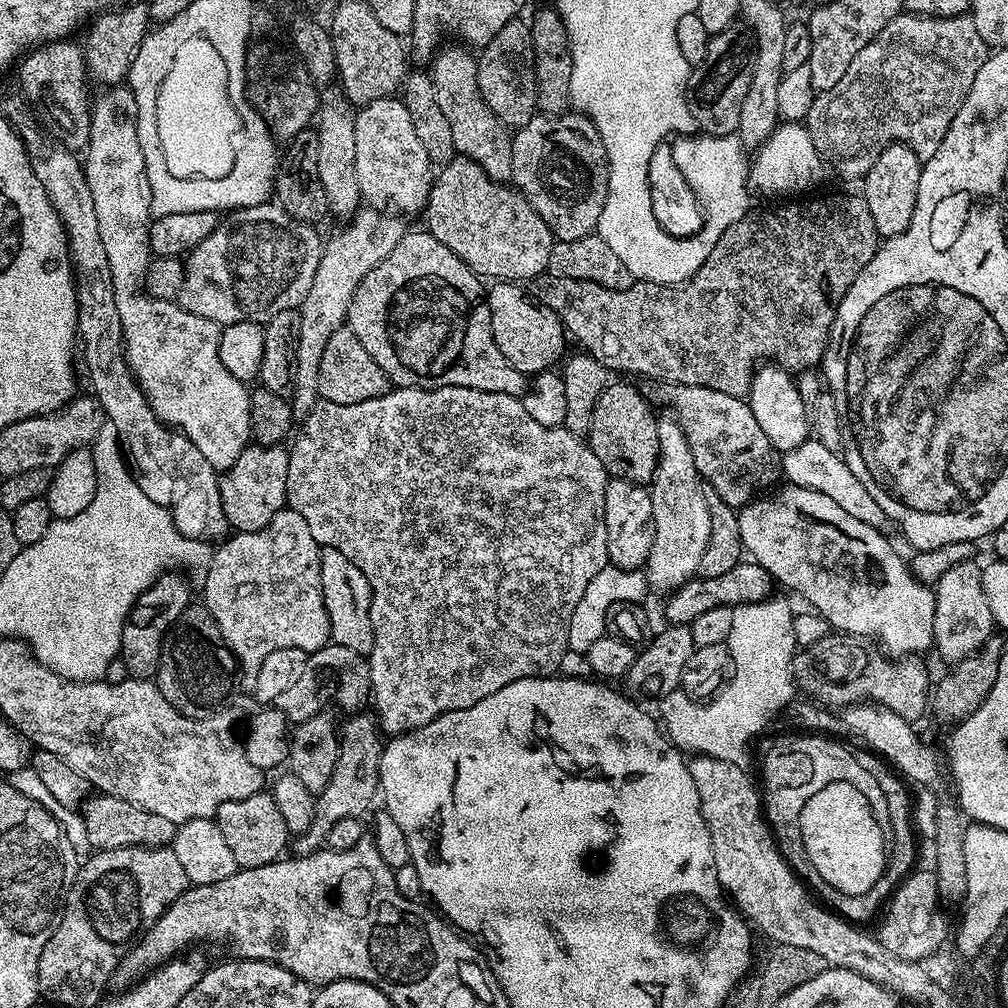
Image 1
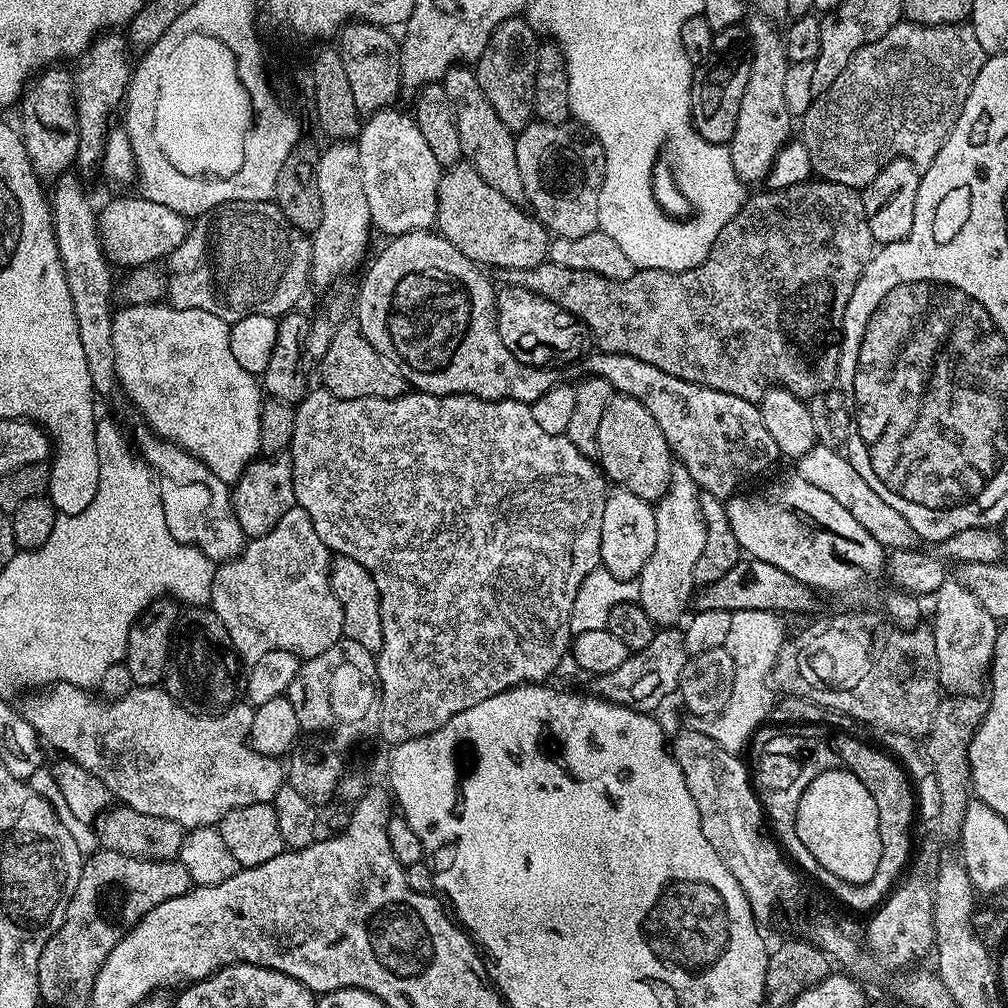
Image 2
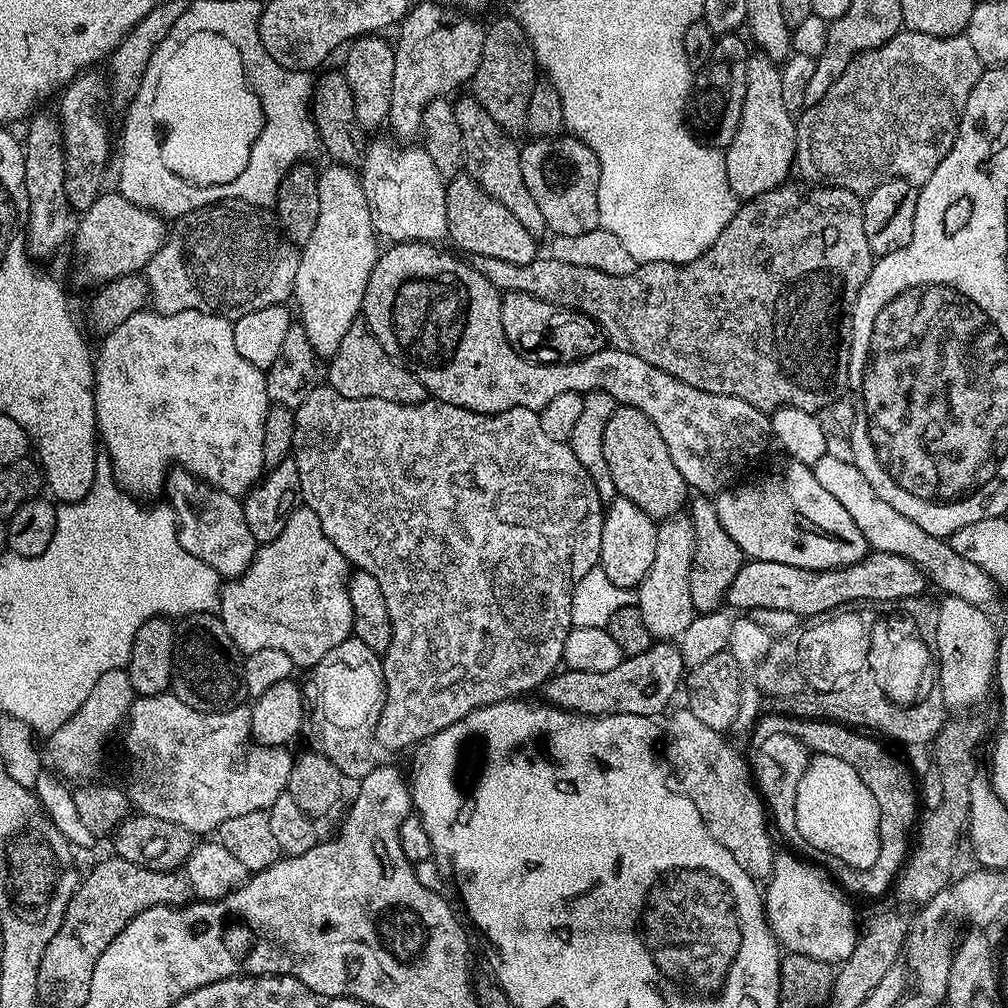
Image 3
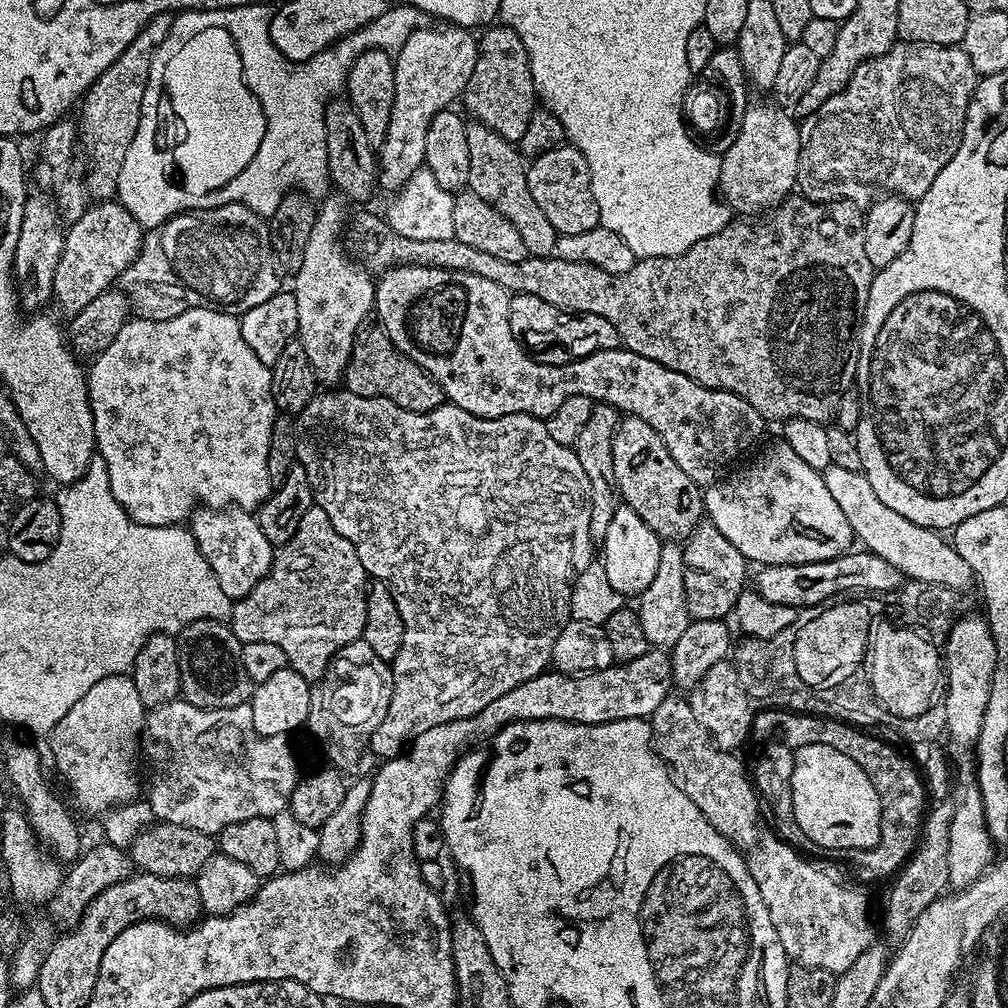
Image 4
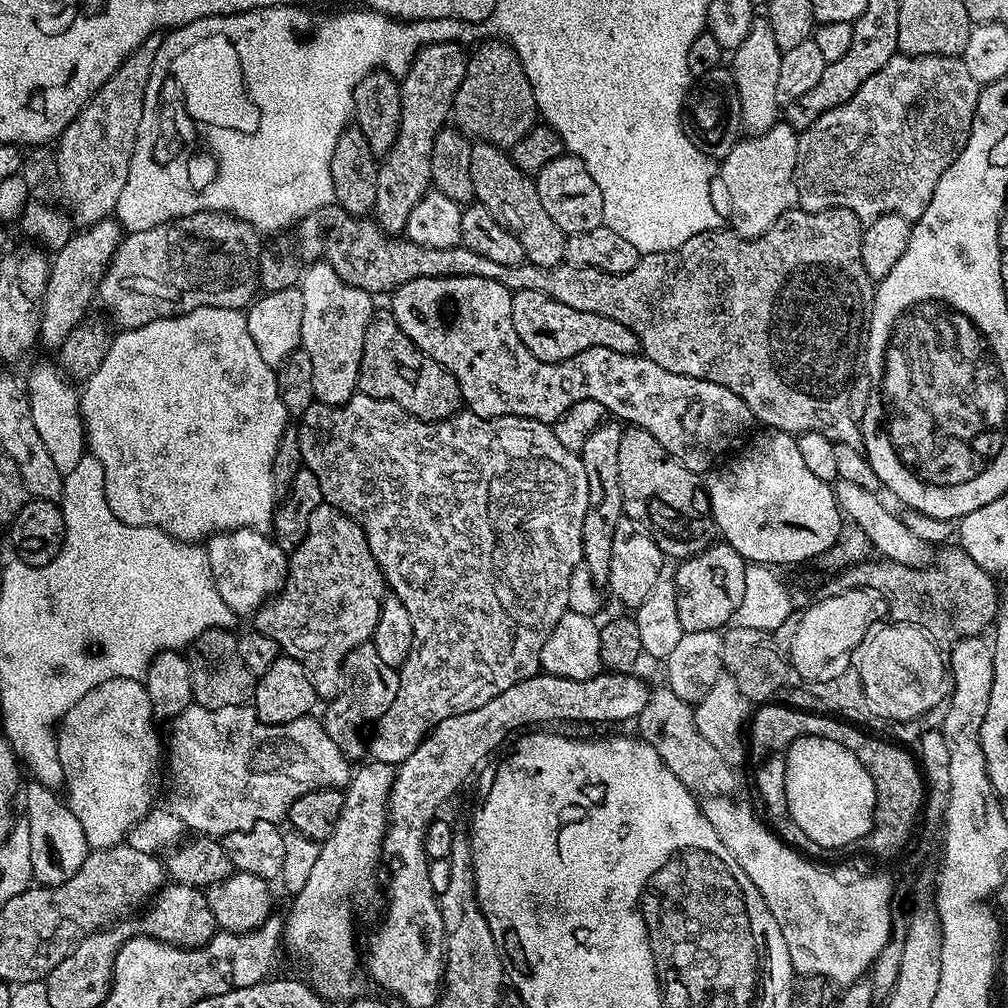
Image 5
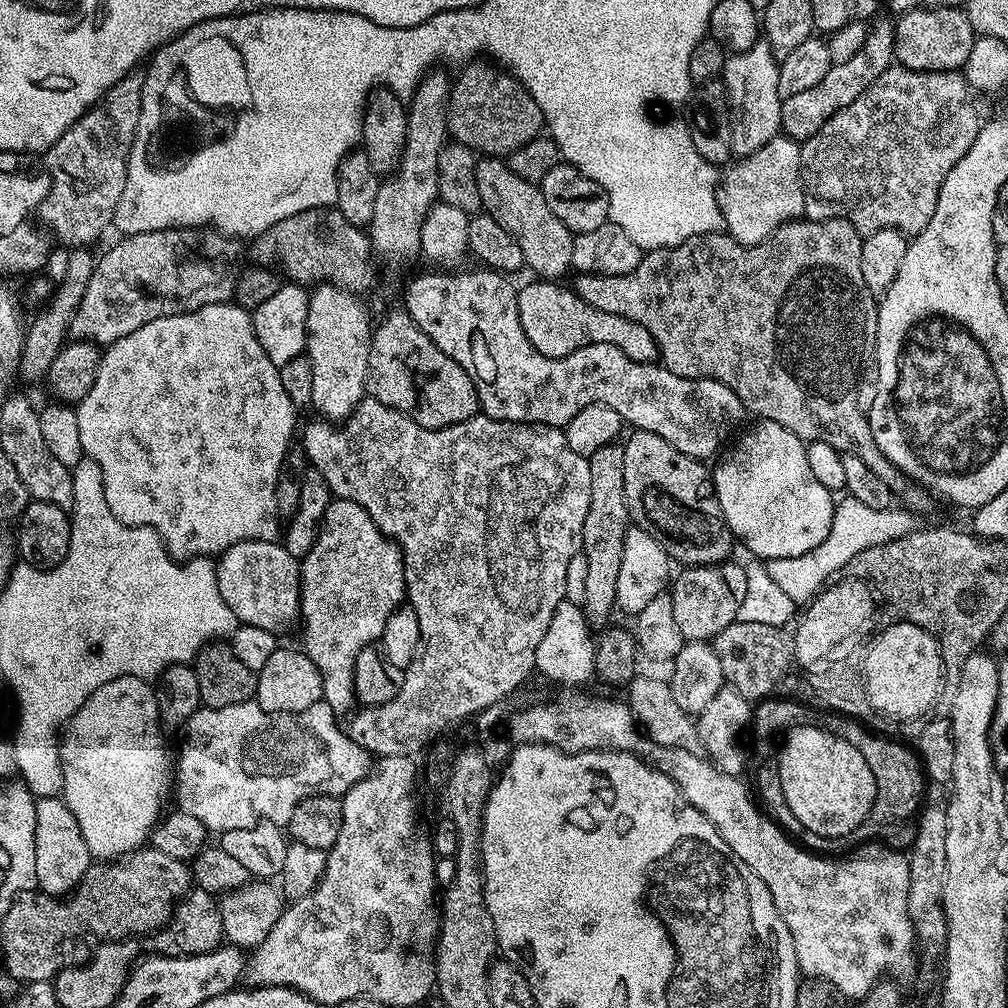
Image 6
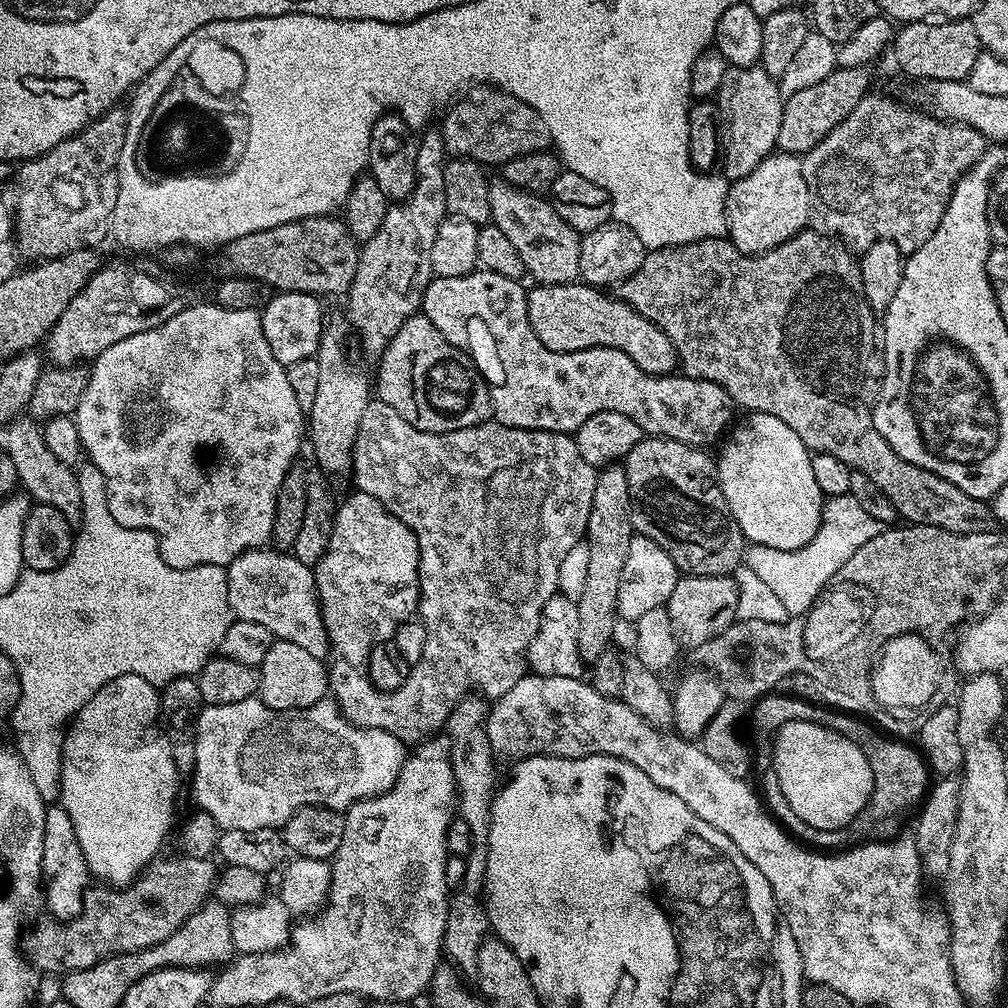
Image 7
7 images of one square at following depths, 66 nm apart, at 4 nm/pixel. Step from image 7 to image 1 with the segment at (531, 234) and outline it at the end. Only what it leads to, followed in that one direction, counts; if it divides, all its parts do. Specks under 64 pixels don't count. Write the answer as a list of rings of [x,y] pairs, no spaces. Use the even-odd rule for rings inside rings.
[[[452,42],[449,48],[441,47],[431,61],[430,75],[438,93],[438,106],[442,106],[446,122],[450,122],[457,153],[478,162],[491,180],[508,182],[512,178],[513,133],[498,119],[494,110],[486,106],[486,98],[482,98],[482,90],[478,86],[477,57],[467,51],[471,52],[467,47]]]

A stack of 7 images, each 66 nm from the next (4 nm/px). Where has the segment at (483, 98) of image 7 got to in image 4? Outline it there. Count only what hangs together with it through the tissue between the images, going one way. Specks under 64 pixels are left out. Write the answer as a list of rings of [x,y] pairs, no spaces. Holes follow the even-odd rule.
[[[503,22],[485,27],[478,36],[480,53],[474,62],[474,74],[466,82],[462,97],[463,111],[478,124],[485,124],[494,134],[518,142],[530,126],[530,118],[538,107],[534,78],[530,74],[530,58],[522,38]]]

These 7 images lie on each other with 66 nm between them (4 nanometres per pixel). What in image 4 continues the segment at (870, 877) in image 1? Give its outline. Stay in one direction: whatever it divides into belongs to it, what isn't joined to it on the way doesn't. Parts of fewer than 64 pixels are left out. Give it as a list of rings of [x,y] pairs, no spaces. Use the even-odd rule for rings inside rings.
[[[811,744],[795,749],[793,755],[793,776],[790,778],[792,791],[793,814],[798,826],[817,849],[829,848],[832,852],[863,852],[865,848],[875,848],[880,841],[880,803],[878,790],[870,778],[866,778],[866,770],[858,766],[856,757],[842,754],[842,750],[834,750],[834,746]]]

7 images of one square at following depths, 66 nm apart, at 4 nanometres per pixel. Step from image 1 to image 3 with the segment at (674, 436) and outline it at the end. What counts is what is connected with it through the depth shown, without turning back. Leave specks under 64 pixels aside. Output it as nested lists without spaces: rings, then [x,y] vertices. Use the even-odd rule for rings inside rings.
[[[673,514],[657,523],[654,562],[650,562],[650,570],[646,570],[646,578],[638,589],[638,607],[646,622],[646,630],[650,630],[657,641],[675,641],[698,615],[690,598],[690,566],[695,549],[692,521],[687,515]]]

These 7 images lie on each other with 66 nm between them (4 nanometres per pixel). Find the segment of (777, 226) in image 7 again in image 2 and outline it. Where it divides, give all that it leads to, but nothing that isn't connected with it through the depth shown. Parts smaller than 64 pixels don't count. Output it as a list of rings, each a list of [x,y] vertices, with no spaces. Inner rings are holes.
[[[752,14],[747,17],[746,27],[748,37],[752,39],[750,82],[746,82],[746,94],[742,94],[742,106],[738,106],[738,122],[728,149],[730,162],[734,162],[734,174],[738,174],[745,185],[751,186],[759,180],[760,183],[767,181],[773,162],[789,143],[794,117],[786,110],[786,97],[782,91],[789,62],[784,39],[779,31],[776,33],[777,25],[765,16]]]

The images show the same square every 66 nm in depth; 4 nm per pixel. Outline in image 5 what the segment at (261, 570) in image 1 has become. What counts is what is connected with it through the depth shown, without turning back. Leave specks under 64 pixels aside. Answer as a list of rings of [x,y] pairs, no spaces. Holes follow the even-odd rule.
[[[322,503],[310,514],[310,526],[306,538],[288,558],[288,577],[284,587],[266,601],[254,613],[255,631],[272,636],[278,642],[281,653],[294,658],[306,670],[306,678],[314,686],[317,697],[327,702],[340,690],[344,660],[359,644],[367,644],[378,624],[378,614],[386,595],[384,575],[370,554],[364,530],[344,512],[334,506]]]

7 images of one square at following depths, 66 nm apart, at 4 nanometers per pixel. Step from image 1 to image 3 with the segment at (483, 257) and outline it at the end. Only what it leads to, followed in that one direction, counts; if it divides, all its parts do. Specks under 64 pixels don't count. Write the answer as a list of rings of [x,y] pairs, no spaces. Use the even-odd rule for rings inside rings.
[[[467,174],[451,177],[447,181],[446,222],[447,239],[453,240],[461,248],[461,253],[468,252],[469,257],[502,258],[505,262],[519,264],[537,259],[537,237],[525,230],[522,222],[518,222],[518,218],[514,218],[514,214],[510,214],[502,202],[490,198],[490,194],[486,194],[486,190],[482,190],[482,186],[478,186],[478,182],[474,182]]]

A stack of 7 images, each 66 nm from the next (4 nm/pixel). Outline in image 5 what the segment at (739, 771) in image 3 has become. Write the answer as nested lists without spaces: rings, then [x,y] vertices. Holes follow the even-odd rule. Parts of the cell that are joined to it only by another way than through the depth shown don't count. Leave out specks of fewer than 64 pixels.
[[[666,686],[653,687],[648,693],[646,706],[642,706],[634,724],[635,727],[640,727],[639,739],[658,750],[662,762],[666,762],[668,769],[688,787],[689,792],[704,792],[705,797],[735,793],[737,773],[720,757],[718,750],[714,750],[714,746],[710,746],[710,742],[706,742],[706,738],[698,734],[693,705],[678,698],[678,694],[674,694]]]

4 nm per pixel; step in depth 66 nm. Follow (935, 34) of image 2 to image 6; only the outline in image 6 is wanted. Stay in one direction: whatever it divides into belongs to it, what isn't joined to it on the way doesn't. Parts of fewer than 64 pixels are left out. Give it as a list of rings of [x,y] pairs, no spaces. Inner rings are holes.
[[[899,66],[887,68],[882,75],[874,78],[874,82],[866,91],[858,94],[854,102],[850,102],[850,106],[838,110],[834,118],[825,122],[818,134],[800,144],[800,181],[804,187],[804,216],[809,220],[843,218],[856,225],[864,234],[883,228],[896,228],[911,238],[922,231],[930,222],[930,218],[934,218],[934,206],[938,206],[938,194],[942,190],[942,182],[946,182],[946,174],[950,174],[950,170],[964,157],[966,150],[974,146],[974,138],[978,138],[980,133],[982,120],[981,117],[976,117],[976,108],[968,95],[968,82],[960,72],[919,72]]]

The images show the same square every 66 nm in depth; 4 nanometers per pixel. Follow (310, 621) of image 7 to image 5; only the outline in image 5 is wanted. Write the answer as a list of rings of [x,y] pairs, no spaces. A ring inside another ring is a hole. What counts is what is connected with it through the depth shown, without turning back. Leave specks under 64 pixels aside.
[[[239,528],[233,532],[217,532],[215,536],[209,536],[206,541],[206,551],[210,558],[210,570],[214,574],[214,586],[218,594],[222,594],[222,602],[230,606],[237,617],[255,613],[256,609],[271,600],[281,588],[288,577],[289,553],[284,552],[271,535],[262,537],[264,544],[252,544],[252,542],[238,542],[238,534],[254,534],[249,528]]]

